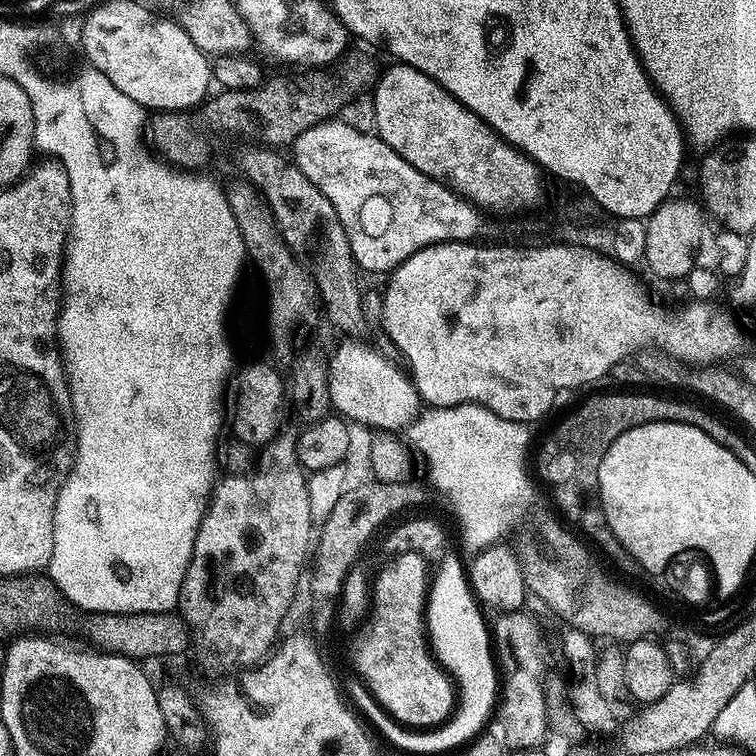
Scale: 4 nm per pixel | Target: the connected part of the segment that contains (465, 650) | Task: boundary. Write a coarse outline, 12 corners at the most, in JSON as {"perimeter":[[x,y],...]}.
{"perimeter":[[442,557],[426,623],[458,703],[431,730],[400,730],[408,752],[459,749],[498,704],[498,661],[466,564]]}

